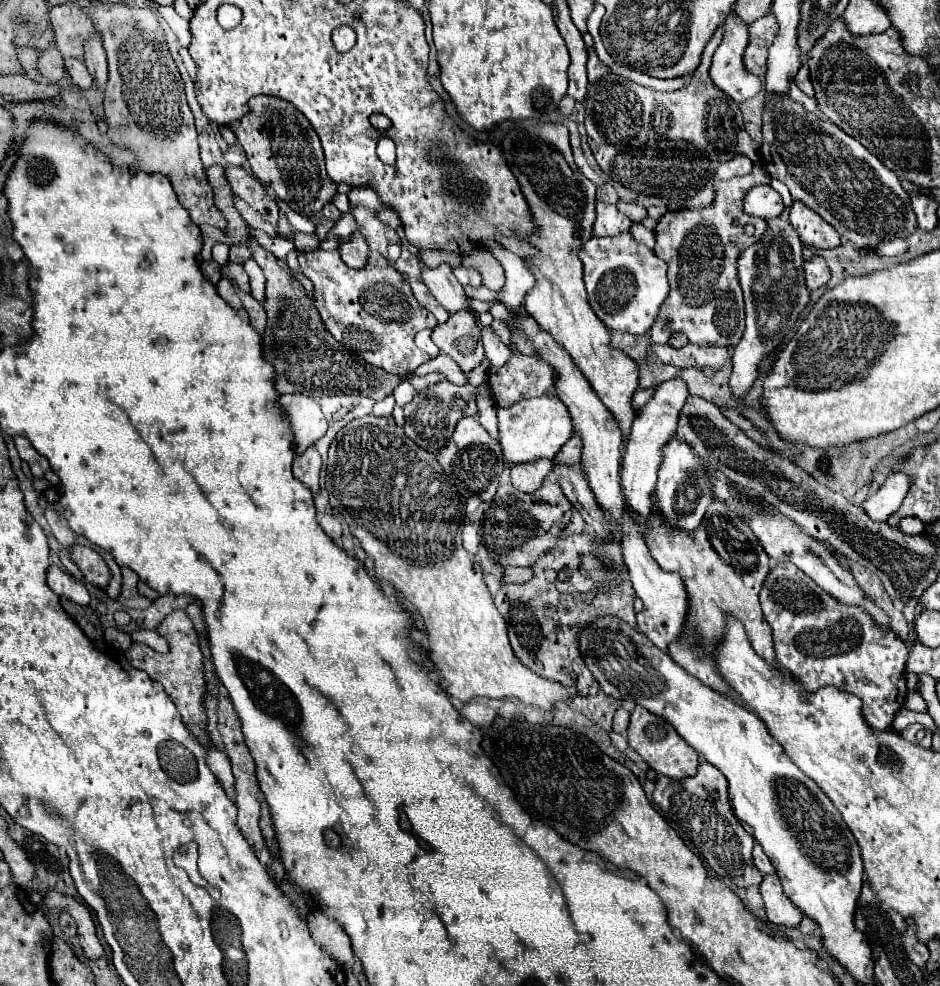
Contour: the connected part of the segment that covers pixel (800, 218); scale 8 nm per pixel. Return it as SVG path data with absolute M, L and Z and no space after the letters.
M793 201L791 205L791 225L805 245L817 249L833 249L839 245L839 233L801 201Z

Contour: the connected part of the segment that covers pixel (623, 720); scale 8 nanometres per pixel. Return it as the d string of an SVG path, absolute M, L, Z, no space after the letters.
M619 707L617 713L615 713L615 717L613 717L613 731L625 735L627 727L629 727L629 711L623 709L623 707Z

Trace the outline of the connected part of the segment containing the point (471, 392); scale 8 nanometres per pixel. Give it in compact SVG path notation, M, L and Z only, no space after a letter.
M441 381L433 385L429 393L425 393L425 389L417 391L413 401L403 407L405 409L405 435L411 437L423 449L437 453L437 449L441 449L441 445L445 445L445 441L451 437L455 423L463 415L473 415L473 411L477 411L475 399L477 399L477 387L471 387L471 385L459 387L449 381Z

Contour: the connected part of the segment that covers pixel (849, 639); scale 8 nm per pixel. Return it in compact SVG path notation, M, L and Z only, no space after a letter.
M777 563L759 593L763 617L773 629L779 665L793 673L807 693L833 685L863 701L863 719L875 731L887 731L907 695L907 645L891 631L883 631L857 605L843 605L825 593L795 565Z

